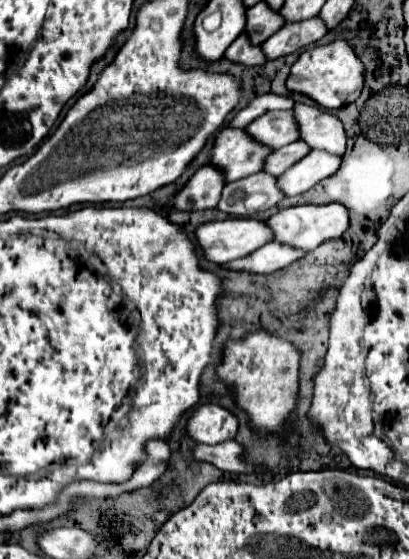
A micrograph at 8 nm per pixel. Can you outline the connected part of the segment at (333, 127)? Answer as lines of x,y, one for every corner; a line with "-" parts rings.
295,104
295,116
301,128
301,140
305,140
311,148
333,154
345,152
345,126
335,114
309,104

